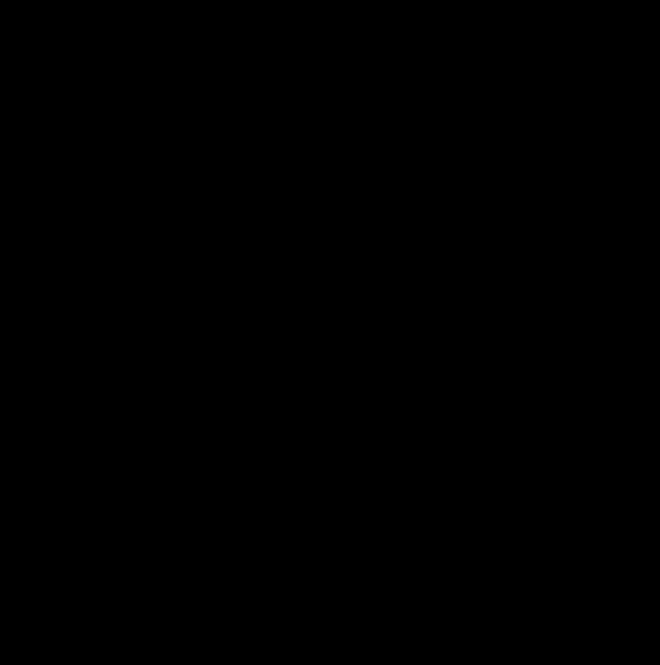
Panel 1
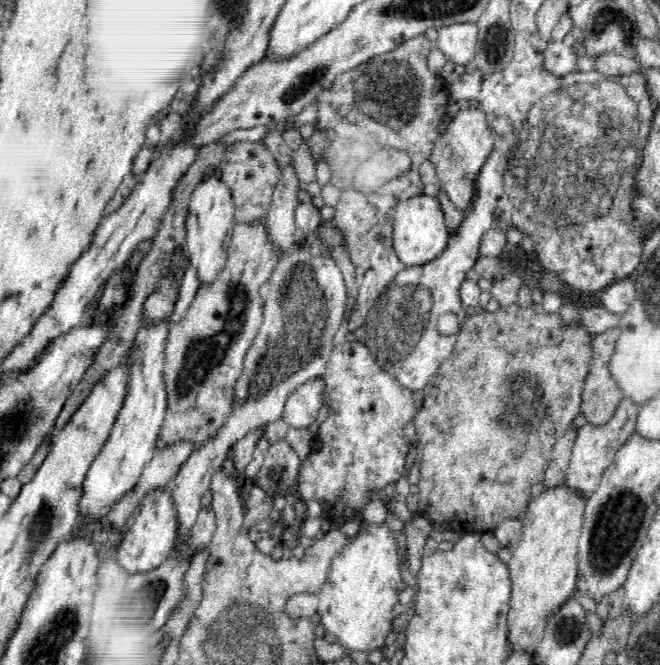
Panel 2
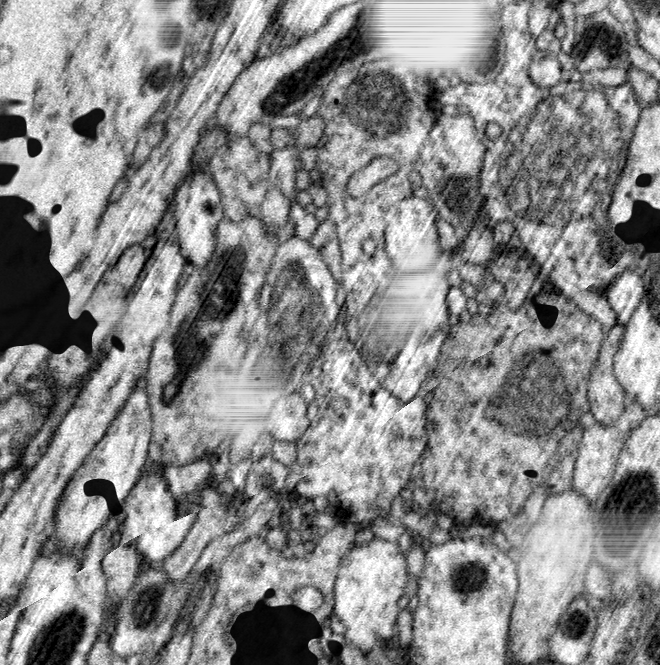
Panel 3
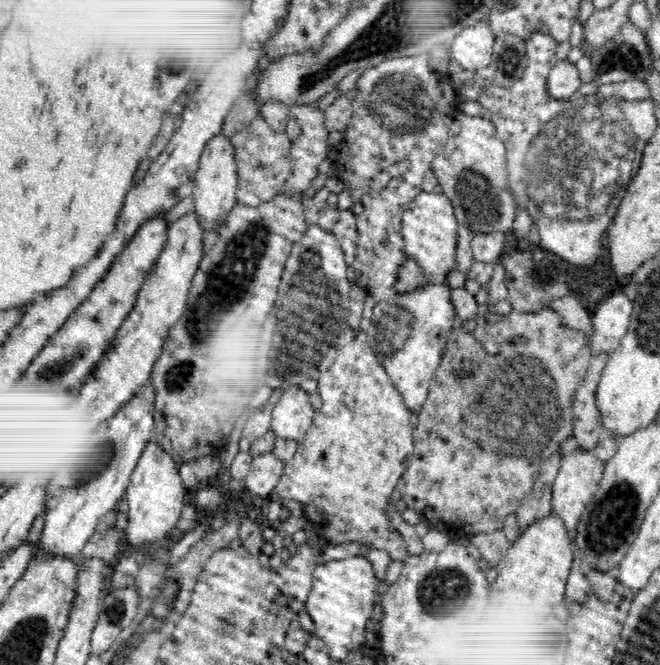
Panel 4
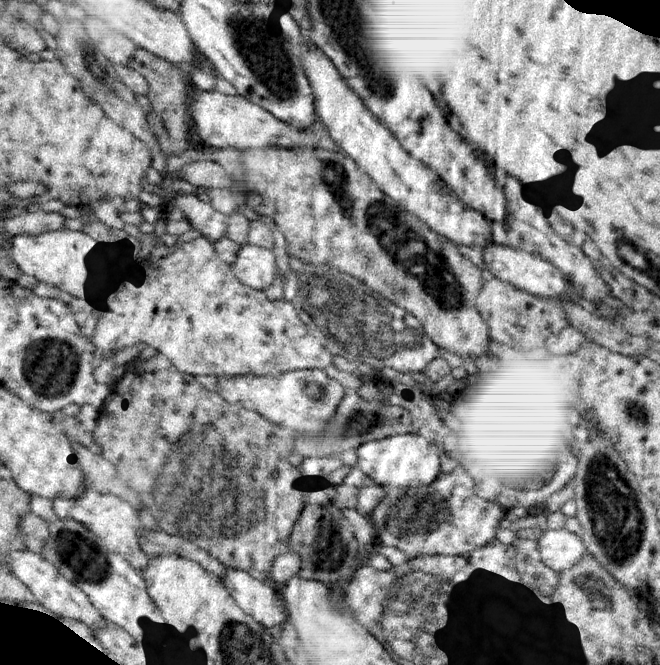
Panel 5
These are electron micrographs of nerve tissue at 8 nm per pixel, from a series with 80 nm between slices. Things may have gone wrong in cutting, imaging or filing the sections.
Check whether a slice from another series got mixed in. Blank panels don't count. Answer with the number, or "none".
none

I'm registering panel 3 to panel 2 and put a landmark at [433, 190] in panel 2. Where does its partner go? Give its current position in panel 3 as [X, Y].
[423, 196]

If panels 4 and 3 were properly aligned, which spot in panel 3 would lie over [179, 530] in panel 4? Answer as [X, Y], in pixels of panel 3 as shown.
[199, 531]

